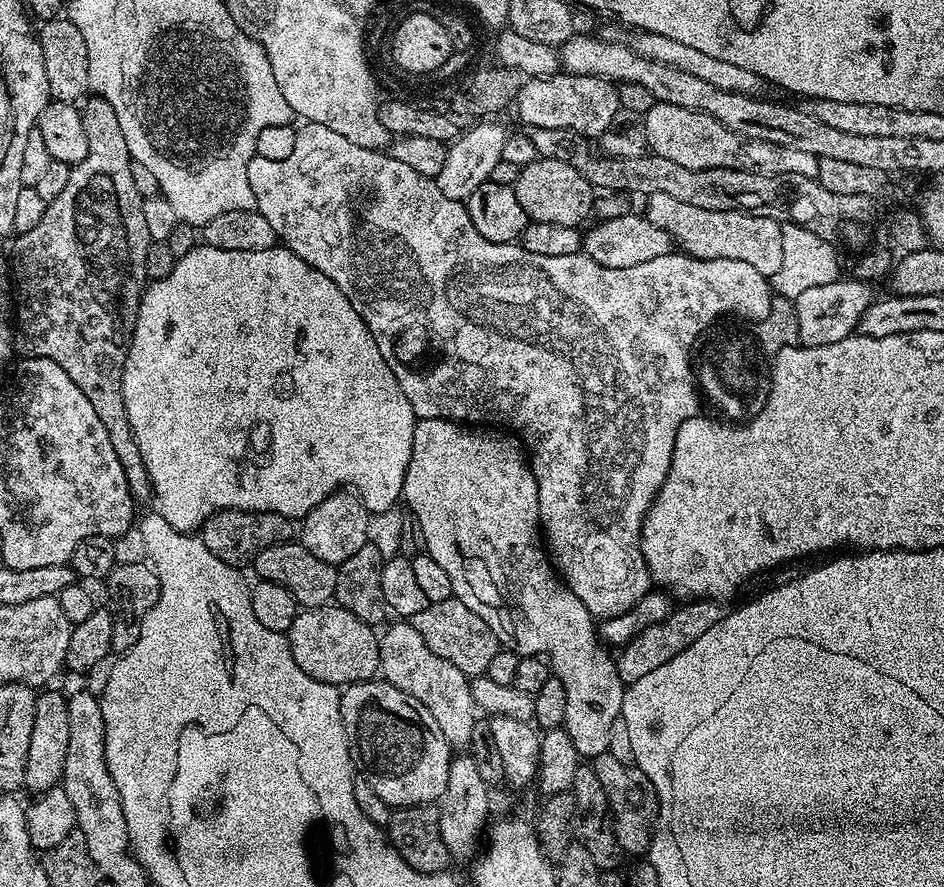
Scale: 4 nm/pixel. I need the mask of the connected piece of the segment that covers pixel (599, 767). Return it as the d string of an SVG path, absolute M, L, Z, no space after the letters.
M609 751L595 757L590 765L598 774L605 790L605 798L611 812L610 827L616 833L616 845L621 853L628 855L629 852L632 858L643 857L652 841L652 828L660 814L660 801L650 778L646 778L640 768L618 762Z

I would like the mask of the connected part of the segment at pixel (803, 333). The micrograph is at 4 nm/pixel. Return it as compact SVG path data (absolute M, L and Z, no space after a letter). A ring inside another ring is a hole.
M855 278L844 279L814 286L793 299L795 314L798 317L798 342L803 347L833 345L842 338L853 335L859 327L862 314L872 305L876 293L869 283Z

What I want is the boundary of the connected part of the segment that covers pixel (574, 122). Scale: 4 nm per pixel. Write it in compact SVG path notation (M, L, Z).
M557 74L528 78L516 96L514 112L520 115L524 123L521 125L528 128L572 128L583 136L599 138L613 127L612 119L621 111L616 90L613 81L593 76Z

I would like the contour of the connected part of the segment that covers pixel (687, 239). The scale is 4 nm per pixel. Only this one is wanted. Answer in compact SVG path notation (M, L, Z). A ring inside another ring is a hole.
M650 194L646 204L648 220L654 222L654 226L666 230L666 234L670 234L689 256L699 260L730 258L750 262L754 270L769 278L782 267L782 225L779 220L753 216L750 212L739 210L702 210L702 206L678 202L678 198L673 198L671 194Z

